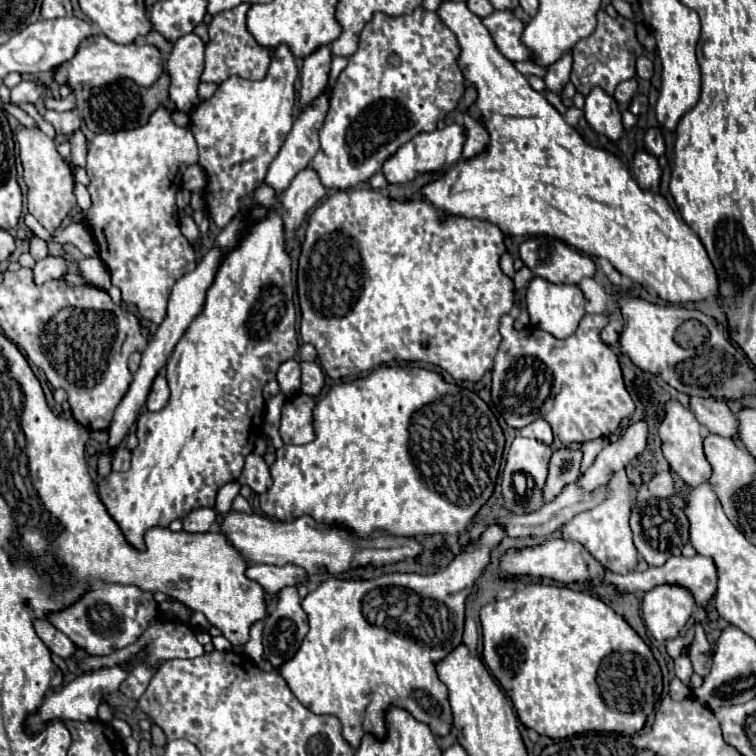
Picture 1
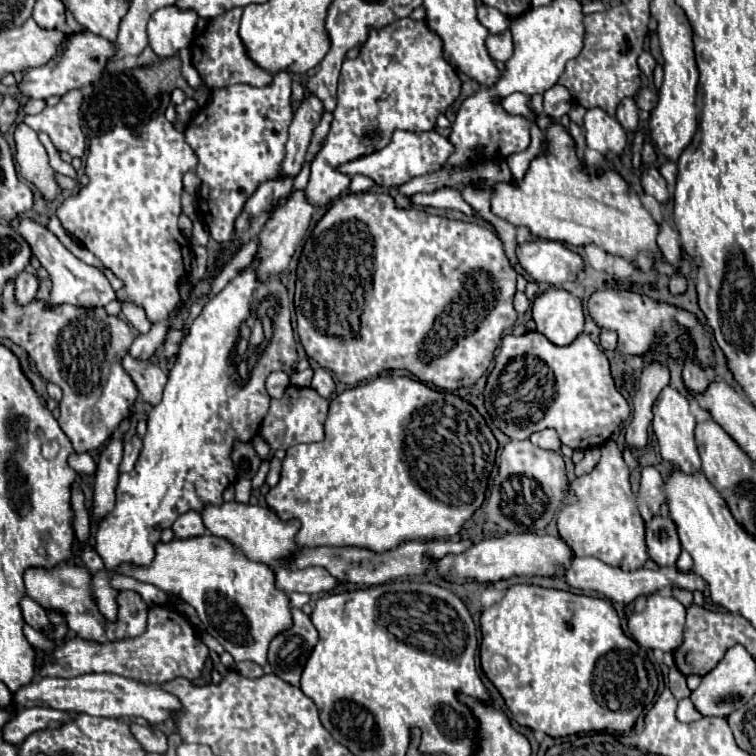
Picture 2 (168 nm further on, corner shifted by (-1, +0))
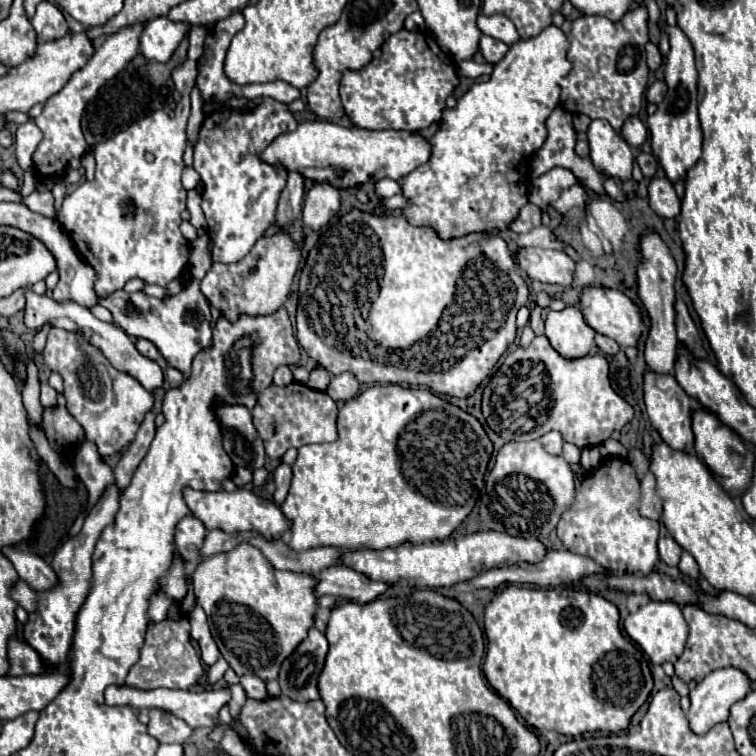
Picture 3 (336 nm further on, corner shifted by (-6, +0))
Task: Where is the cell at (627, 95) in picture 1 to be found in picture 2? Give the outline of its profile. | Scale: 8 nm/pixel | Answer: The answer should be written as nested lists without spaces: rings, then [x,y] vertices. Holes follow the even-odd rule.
[[[625,98],[621,100],[621,104],[617,106],[617,114],[615,118],[619,120],[619,124],[627,130],[635,130],[637,128],[637,106],[633,102],[633,98]]]

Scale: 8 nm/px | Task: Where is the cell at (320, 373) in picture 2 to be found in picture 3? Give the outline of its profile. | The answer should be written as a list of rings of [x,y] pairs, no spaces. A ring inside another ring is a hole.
[[[344,372],[340,376],[334,376],[326,394],[330,394],[330,398],[334,398],[336,402],[338,400],[350,400],[354,398],[358,392],[360,392],[360,382],[354,378],[354,374],[350,372]]]

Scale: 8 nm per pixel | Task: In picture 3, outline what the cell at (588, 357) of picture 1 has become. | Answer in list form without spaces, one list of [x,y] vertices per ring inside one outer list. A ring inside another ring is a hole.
[[[536,336],[528,348],[516,348],[504,358],[498,374],[490,378],[482,394],[482,414],[486,424],[506,442],[526,442],[544,436],[550,430],[562,434],[566,442],[580,448],[598,446],[614,430],[622,430],[632,420],[632,406],[620,398],[608,380],[608,362],[600,354],[578,360],[562,358],[546,336]],[[516,398],[526,404],[516,404]]]

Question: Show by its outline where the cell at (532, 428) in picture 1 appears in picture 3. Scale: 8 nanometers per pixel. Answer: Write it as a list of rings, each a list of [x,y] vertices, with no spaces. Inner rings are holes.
[[[548,432],[548,434],[544,434],[542,438],[540,438],[540,442],[542,442],[542,446],[544,446],[544,450],[546,452],[550,452],[550,454],[562,454],[562,436],[560,436],[560,432]]]

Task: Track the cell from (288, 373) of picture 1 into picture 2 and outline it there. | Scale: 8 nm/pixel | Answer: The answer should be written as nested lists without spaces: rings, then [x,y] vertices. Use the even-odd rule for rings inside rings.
[[[293,368],[289,372],[289,380],[291,380],[293,386],[309,386],[311,384],[311,376],[313,376],[311,368],[309,370],[297,370],[297,368]]]

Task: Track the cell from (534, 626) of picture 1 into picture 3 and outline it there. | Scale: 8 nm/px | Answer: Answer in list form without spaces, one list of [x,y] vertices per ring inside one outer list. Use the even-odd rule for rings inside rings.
[[[508,586],[502,592],[498,592],[492,602],[486,606],[484,610],[484,632],[488,638],[488,652],[484,658],[484,676],[490,682],[490,686],[504,698],[510,702],[510,706],[514,706],[514,710],[520,712],[520,716],[526,720],[526,724],[538,728],[538,730],[558,730],[560,734],[566,736],[578,736],[584,732],[620,732],[628,728],[628,722],[632,718],[632,714],[646,702],[650,690],[652,690],[652,676],[650,672],[642,668],[644,664],[644,654],[622,636],[620,632],[620,614],[618,608],[608,602],[606,598],[598,596],[598,594],[588,594],[582,590],[572,590],[572,588],[518,588],[518,586]]]

